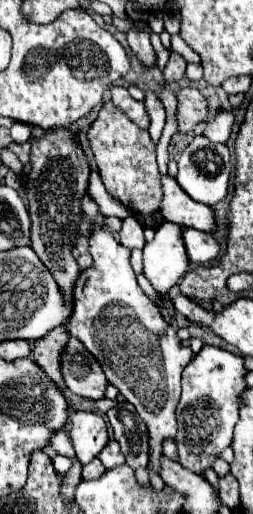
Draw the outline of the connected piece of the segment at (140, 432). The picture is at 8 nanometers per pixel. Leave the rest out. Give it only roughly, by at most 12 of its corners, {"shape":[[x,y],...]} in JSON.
{"shape":[[133,404],[107,412],[127,464],[147,468],[147,428]]}

